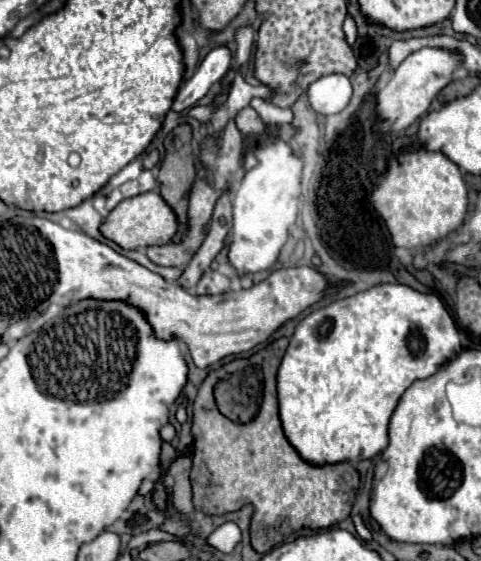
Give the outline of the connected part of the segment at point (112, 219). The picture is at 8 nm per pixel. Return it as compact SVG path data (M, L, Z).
M151 191L121 201L107 215L105 223L101 225L101 233L123 249L145 249L151 245L165 245L177 233L177 217L175 213L171 213L171 205L167 205L167 201L163 201L163 197L157 191Z

